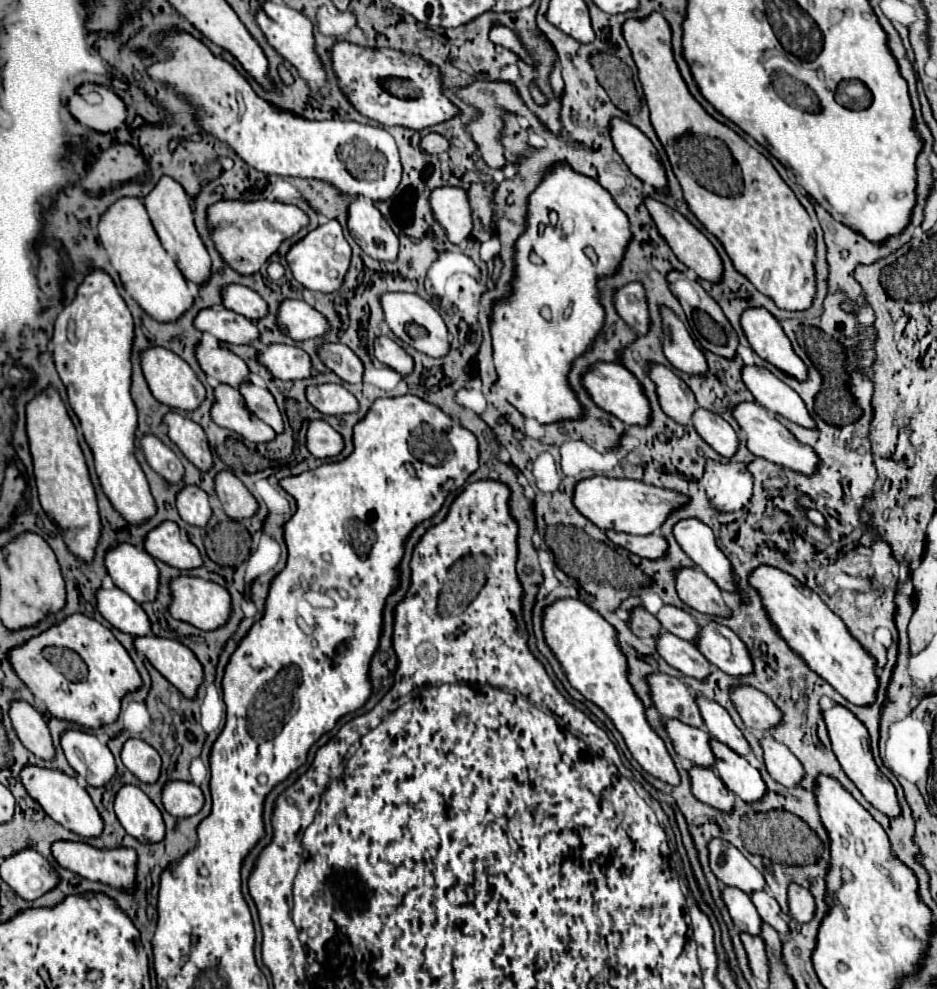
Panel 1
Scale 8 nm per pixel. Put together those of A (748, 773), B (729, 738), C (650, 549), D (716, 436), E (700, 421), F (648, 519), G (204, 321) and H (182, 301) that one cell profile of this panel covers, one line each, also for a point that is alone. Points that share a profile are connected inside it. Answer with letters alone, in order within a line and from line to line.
A
B
C
D E
F
G
H

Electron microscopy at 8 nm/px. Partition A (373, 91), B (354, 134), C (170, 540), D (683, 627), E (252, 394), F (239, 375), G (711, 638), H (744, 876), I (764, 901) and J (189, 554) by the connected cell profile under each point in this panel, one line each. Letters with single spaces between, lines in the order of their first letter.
A
B
C J
D
E
F
G
H
I

